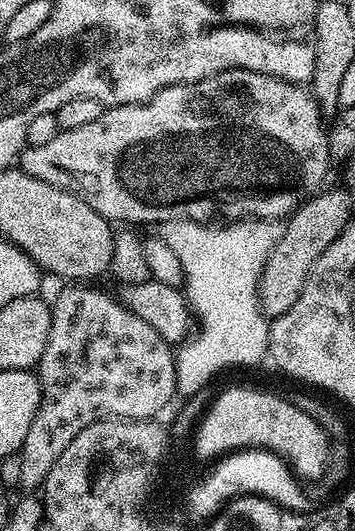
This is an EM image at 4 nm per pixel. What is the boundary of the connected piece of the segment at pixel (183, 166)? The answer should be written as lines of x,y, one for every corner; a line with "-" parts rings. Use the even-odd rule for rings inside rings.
226,69
188,85
170,85
168,89
162,89
158,95
142,105
117,105
104,108
101,119
93,119
93,123
84,123
82,127
76,127
73,131
60,131
53,139
49,139
49,143
44,143
41,147
27,145
19,154
17,165
34,179
44,180
55,188
75,193
111,223
128,221
126,223
128,226
139,227
137,225
154,226
165,221
204,223
230,223
248,219
274,221
290,217
299,208
301,199
306,198
316,188
314,185
327,173
327,164
331,161
331,145
327,142
327,129
323,126
323,121
325,121
324,114
319,112
319,104
315,102
315,96
310,88
271,77
269,73

